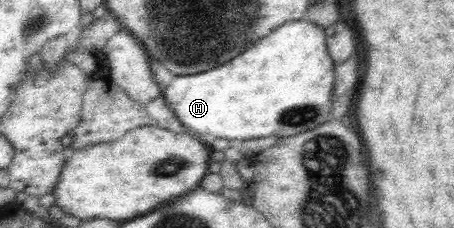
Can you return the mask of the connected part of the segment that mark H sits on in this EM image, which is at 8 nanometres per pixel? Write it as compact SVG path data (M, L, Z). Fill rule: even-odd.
M311 21L285 23L235 59L211 71L174 76L171 84L162 91L164 100L188 132L204 139L223 138L237 144L247 139L289 137L310 130L331 119L329 98L335 81L335 65L327 53L324 31Z

